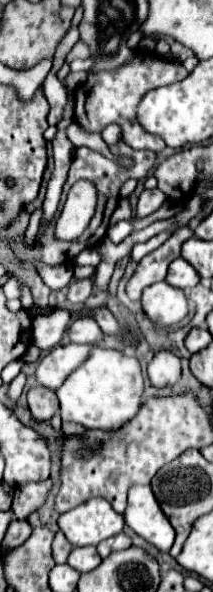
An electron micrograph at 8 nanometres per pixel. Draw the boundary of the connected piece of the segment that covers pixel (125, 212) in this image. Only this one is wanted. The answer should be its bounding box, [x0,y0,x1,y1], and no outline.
[110,197,131,225]

